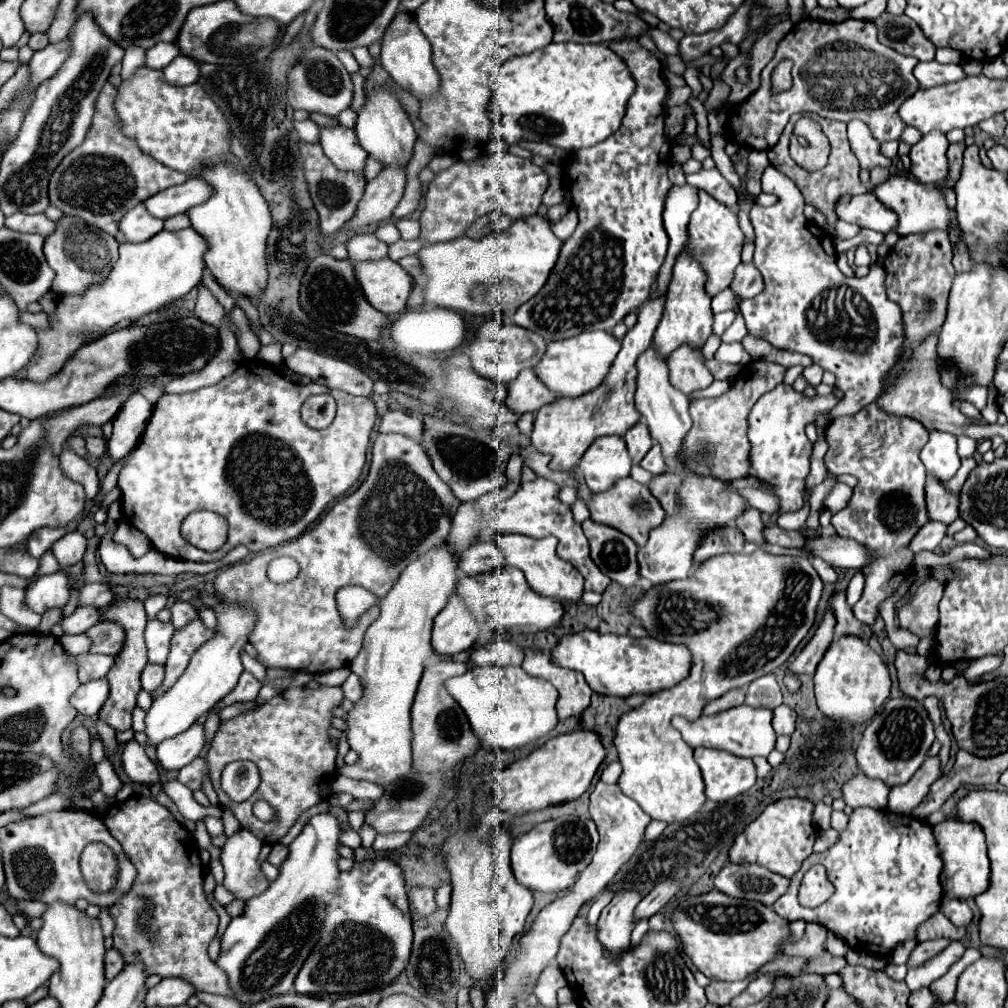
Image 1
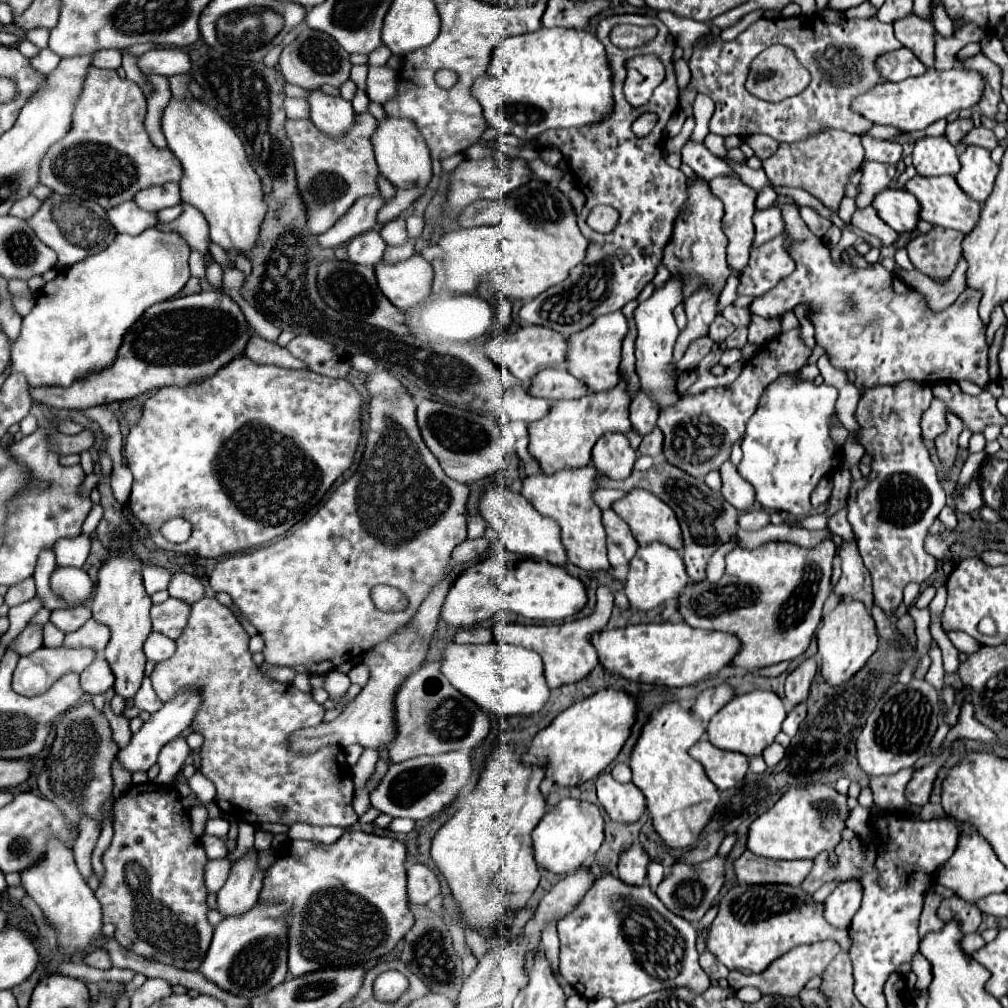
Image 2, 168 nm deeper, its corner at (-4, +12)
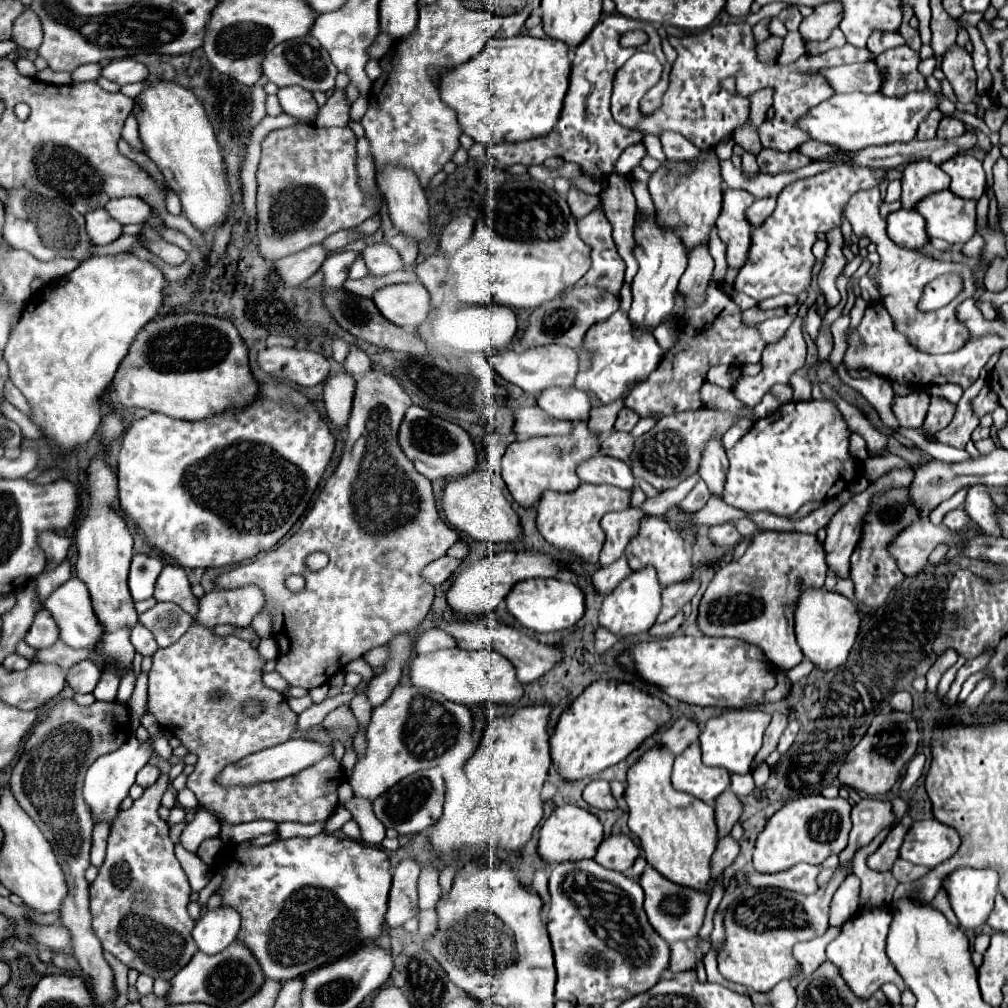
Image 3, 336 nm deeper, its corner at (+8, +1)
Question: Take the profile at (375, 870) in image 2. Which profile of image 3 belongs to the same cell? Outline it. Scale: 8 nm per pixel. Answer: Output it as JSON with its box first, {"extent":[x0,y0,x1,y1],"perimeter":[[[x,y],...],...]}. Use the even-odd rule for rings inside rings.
{"extent":[216,832,392,982],"perimeter":[[[324,832],[312,838],[296,836],[278,840],[268,846],[240,842],[222,850],[216,860],[216,870],[224,876],[216,890],[222,898],[222,906],[232,906],[242,916],[238,942],[254,954],[266,978],[286,982],[302,976],[308,970],[354,952],[358,944],[374,942],[384,930],[392,874],[386,852],[376,846],[364,846]]]}

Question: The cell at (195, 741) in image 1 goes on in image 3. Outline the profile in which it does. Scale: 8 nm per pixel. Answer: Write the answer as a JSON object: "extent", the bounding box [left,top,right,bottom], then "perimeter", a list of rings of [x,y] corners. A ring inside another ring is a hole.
{"extent":[136,766,160,788],"perimeter":[[[144,766],[136,776],[136,784],[142,786],[142,788],[148,788],[148,786],[152,786],[156,782],[158,776],[160,776],[160,770],[156,766]]]}

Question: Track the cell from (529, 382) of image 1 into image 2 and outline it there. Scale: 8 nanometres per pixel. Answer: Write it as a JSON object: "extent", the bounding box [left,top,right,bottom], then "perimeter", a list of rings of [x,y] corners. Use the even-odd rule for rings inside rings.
{"extent":[526,367,588,401],"perimeter":[[[548,367],[532,377],[526,393],[540,399],[558,401],[558,399],[584,397],[588,393],[588,387],[584,387],[584,383],[580,383],[580,379],[570,375],[566,369]]]}

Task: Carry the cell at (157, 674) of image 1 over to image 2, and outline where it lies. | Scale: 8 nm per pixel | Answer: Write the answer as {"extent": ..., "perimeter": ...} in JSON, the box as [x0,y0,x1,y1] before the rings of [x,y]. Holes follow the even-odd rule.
{"extent":[144,633,176,663],"perimeter":[[[150,633],[150,637],[144,643],[144,655],[148,661],[154,661],[154,663],[170,659],[174,655],[174,651],[176,651],[174,641],[160,633]]]}

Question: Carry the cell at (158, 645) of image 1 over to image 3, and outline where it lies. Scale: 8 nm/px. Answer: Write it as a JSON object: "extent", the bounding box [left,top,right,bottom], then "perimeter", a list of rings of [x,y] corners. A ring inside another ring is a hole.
{"extent":[138,602,194,648],"perimeter":[[[158,602],[154,608],[140,614],[138,620],[148,626],[148,630],[152,630],[158,646],[162,648],[180,640],[180,636],[184,636],[194,622],[190,614],[172,602]]]}

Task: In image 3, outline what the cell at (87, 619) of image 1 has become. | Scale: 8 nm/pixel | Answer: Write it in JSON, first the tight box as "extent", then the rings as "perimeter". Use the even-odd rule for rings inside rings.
{"extent":[24,608,58,650],"perimeter":[[[40,608],[34,616],[34,622],[30,630],[24,636],[24,642],[36,650],[52,646],[52,642],[58,640],[58,626],[52,618],[52,614],[46,608]]]}

